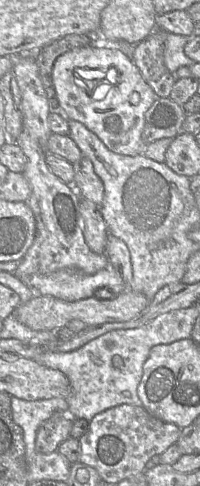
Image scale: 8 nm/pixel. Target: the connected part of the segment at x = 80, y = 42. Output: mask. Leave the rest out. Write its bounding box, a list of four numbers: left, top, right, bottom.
[33,34,93,111]

